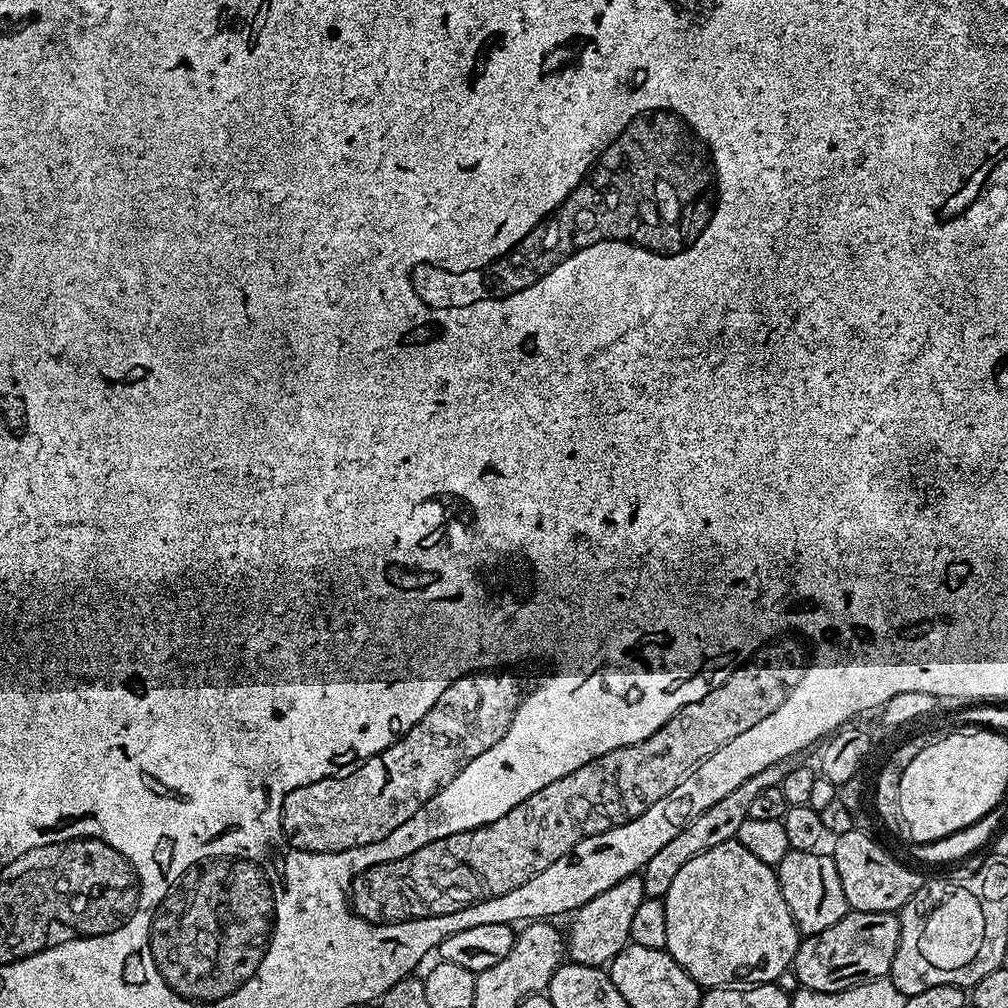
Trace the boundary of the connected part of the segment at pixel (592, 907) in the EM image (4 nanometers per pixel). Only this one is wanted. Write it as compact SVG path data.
M637 874L622 878L622 882L614 882L610 890L602 890L602 894L577 908L571 917L572 926L566 930L566 952L572 955L569 956L571 963L604 966L611 962L630 943L630 921L645 898L644 878Z

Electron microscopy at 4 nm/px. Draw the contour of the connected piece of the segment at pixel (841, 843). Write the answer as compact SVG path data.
M847 830L830 849L834 866L838 866L838 878L842 878L842 891L853 912L894 912L899 913L904 903L920 889L922 876L895 860L880 844L871 840L867 832Z

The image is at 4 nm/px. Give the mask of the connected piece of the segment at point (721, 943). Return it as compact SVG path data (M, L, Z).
M735 839L728 840L725 844L719 844L713 848L707 848L702 854L692 856L690 862L686 862L686 866L682 866L682 870L678 870L674 882L670 882L670 890L662 899L666 910L666 951L683 966L686 974L690 974L690 978L694 978L696 983L705 989L773 983L778 978L778 974L790 968L792 959L796 957L796 948L800 945L802 933L796 927L794 918L786 906L786 898L782 898L780 881L773 865L758 862L758 858L754 858L754 854L750 854L750 850L746 850L746 846L742 846Z

